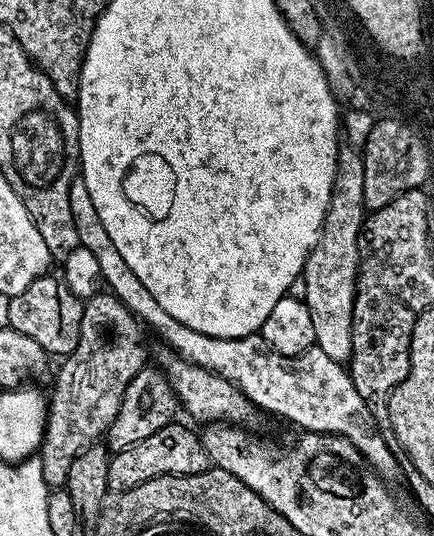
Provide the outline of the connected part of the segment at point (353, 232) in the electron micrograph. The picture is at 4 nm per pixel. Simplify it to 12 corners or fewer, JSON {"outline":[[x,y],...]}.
{"outline":[[341,144],[302,300],[315,348],[352,356],[364,154]]}

